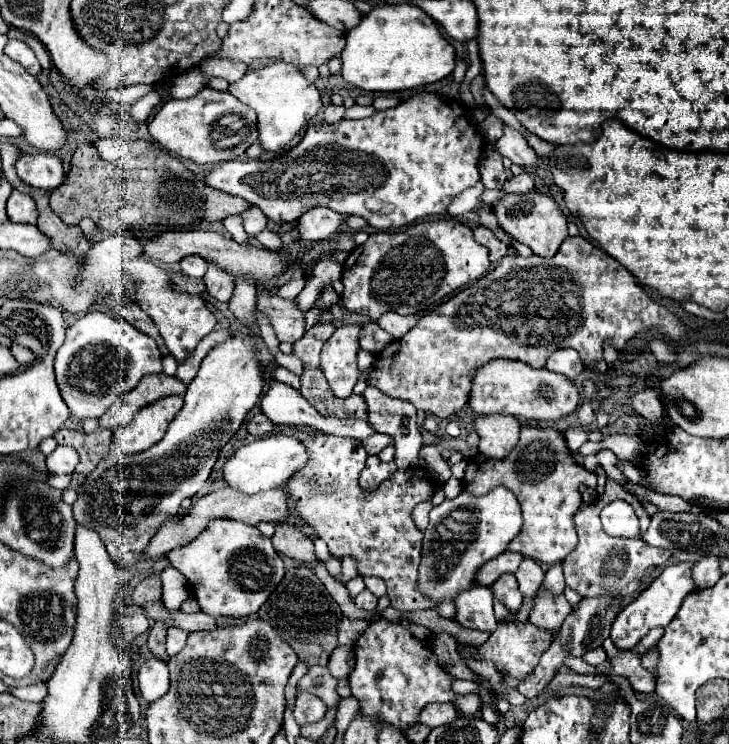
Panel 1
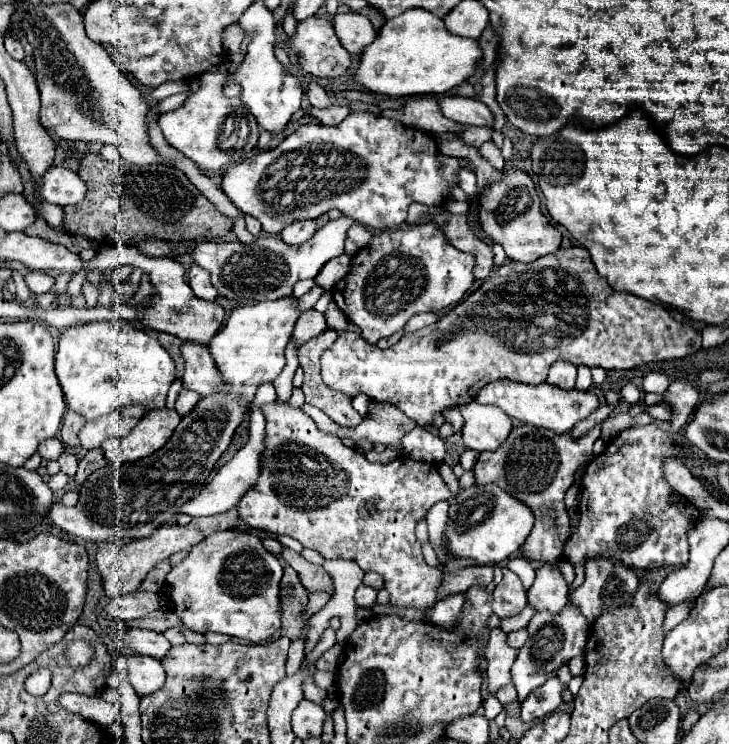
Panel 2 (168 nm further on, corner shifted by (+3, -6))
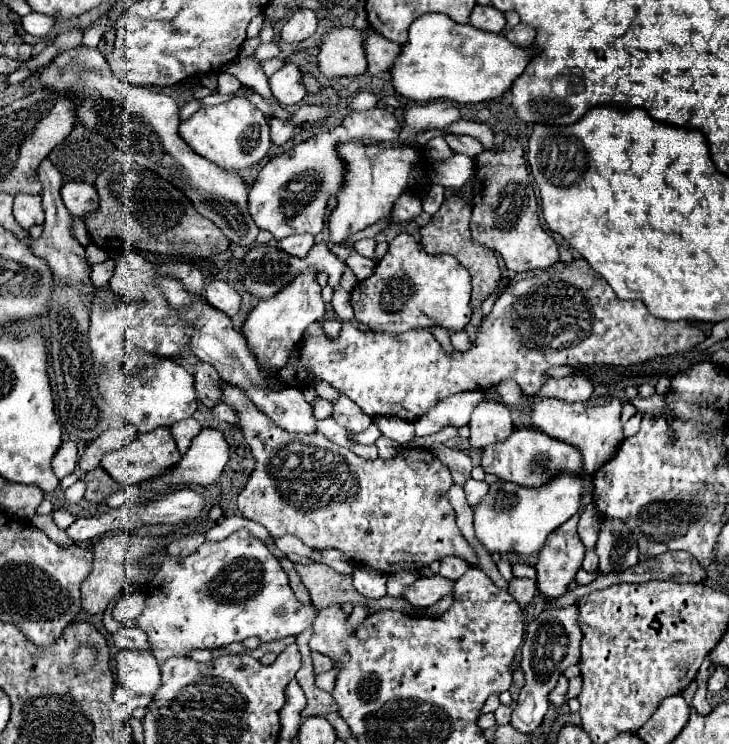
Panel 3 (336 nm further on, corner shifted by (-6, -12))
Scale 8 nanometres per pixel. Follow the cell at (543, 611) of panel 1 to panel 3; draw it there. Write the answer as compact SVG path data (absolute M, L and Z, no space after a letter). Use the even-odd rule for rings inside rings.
M584 476L583 481L585 492L580 501L579 511L571 520L567 520L563 526L559 526L555 532L551 532L551 536L547 536L547 544L539 552L539 562L535 566L535 570L537 570L537 590L547 600L559 598L561 594L567 592L567 586L573 582L575 572L581 568L581 562L583 562L583 556L585 556L585 548L583 548L583 544L577 536L577 522L579 522L579 516L581 516L583 508L592 502L592 496L587 491L592 484L592 477Z

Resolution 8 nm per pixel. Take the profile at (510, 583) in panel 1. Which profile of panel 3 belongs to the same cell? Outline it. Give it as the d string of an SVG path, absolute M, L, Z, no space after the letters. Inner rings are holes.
M513 578L507 586L507 592L511 592L511 596L515 598L515 602L519 604L519 608L523 608L523 612L527 612L535 600L537 588L535 588L535 580L527 580L527 578Z

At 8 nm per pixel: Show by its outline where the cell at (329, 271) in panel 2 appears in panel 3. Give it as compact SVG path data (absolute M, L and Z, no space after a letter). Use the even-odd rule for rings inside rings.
M351 252L351 256L349 256L345 262L347 262L347 266L353 270L353 274L357 276L359 282L365 280L367 276L371 276L371 272L373 272L373 268L375 268L375 262L373 262L373 260L363 258L363 256L357 254L357 252Z

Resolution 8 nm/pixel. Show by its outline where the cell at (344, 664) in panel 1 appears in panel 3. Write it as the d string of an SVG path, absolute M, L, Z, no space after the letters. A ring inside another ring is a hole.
M313 652L313 666L315 666L315 674L321 674L321 672L327 672L333 668L331 664L331 658L319 654L319 652Z

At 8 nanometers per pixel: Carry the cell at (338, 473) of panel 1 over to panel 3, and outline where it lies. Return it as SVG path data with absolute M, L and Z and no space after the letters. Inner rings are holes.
M219 378L219 392L221 402L235 410L239 428L255 456L255 470L237 498L237 508L245 518L263 524L273 538L293 534L311 550L341 550L355 564L369 566L381 574L419 570L447 555L463 558L471 566L477 564L477 556L457 528L455 510L445 496L453 486L449 468L433 452L401 450L391 460L377 458L369 462L349 448L333 444L323 434L291 434L281 430L265 412L259 412L243 390L227 384L223 378Z

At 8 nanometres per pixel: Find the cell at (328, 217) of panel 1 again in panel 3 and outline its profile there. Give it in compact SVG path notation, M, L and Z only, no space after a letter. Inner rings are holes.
M293 234L293 236L287 236L277 242L277 246L291 256L305 256L313 244L315 244L313 234Z

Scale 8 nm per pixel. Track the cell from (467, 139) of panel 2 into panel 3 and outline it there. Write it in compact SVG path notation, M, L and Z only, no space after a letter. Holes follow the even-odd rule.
M447 132L447 134L443 134L443 138L451 150L455 150L457 154L465 154L469 158L477 158L485 150L483 144L473 136L459 136L459 134Z

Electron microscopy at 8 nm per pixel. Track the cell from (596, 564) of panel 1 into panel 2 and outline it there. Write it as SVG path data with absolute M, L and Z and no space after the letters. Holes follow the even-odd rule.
M656 424L648 426L630 426L624 428L616 438L612 438L606 444L606 450L586 466L586 474L582 478L580 488L580 524L576 532L570 536L570 540L564 546L564 556L568 562L584 564L590 556L606 552L612 554L612 550L618 550L618 562L634 568L662 568L662 566L684 566L688 562L688 538L686 530L692 522L700 518L700 510L686 500L682 494L674 494L670 484L664 478L664 460L676 458L684 462L688 454L680 444L676 444L668 432L658 428Z

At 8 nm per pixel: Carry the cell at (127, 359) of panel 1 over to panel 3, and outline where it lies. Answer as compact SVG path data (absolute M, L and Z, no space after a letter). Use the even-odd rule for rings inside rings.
M119 304L117 308L109 310L99 306L93 308L87 338L95 386L117 416L131 422L139 432L151 432L159 426L171 426L183 418L189 418L197 410L193 376L171 358L163 358L133 346L127 340L131 318L133 308L129 304Z

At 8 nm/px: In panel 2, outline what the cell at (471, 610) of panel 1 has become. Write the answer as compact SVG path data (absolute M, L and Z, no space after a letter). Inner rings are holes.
M452 594L442 600L438 600L432 608L426 610L426 620L442 626L442 628L454 628L458 624L458 616L462 612L464 596L462 594Z

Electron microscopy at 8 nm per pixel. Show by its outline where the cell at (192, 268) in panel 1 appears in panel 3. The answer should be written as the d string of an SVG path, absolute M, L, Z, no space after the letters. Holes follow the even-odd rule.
M211 280L205 286L205 298L211 306L223 310L227 316L233 316L241 304L241 296L237 294L237 290L223 280Z

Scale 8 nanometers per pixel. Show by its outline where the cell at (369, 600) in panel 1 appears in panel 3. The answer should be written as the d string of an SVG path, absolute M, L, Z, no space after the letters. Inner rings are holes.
M363 566L355 568L353 586L365 598L383 598L387 594L385 592L385 582L387 582L387 576L379 574L379 572L373 572L373 568L363 568Z

